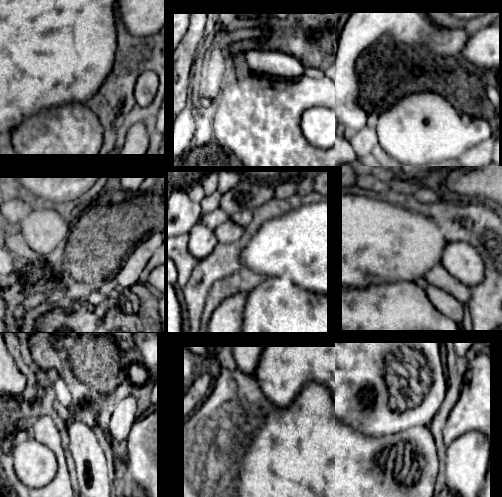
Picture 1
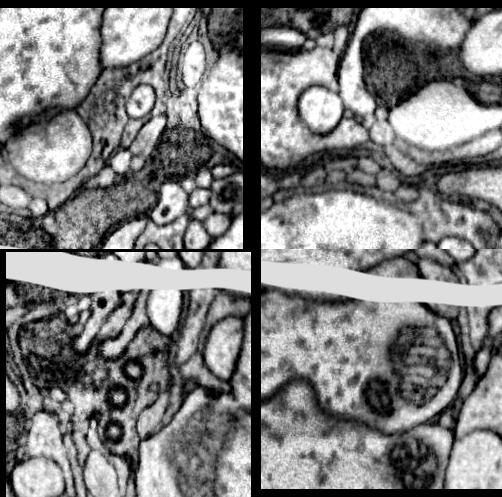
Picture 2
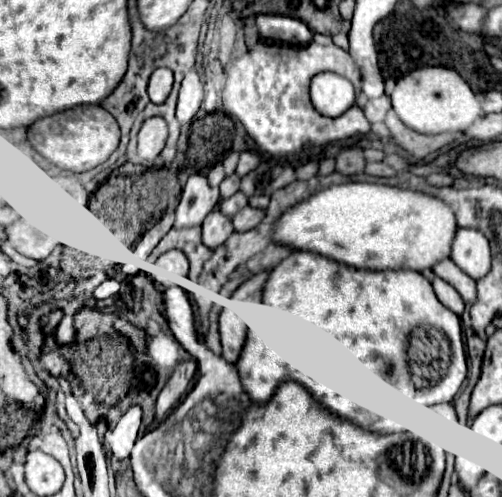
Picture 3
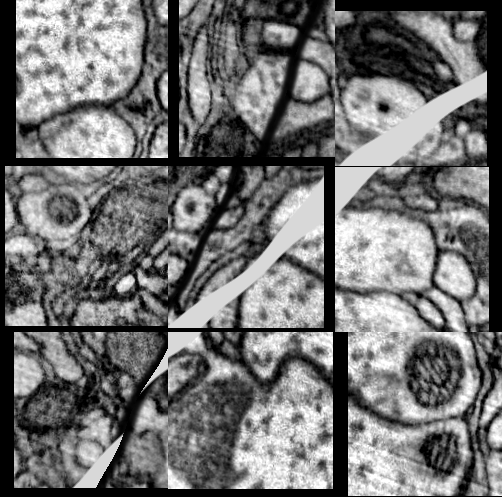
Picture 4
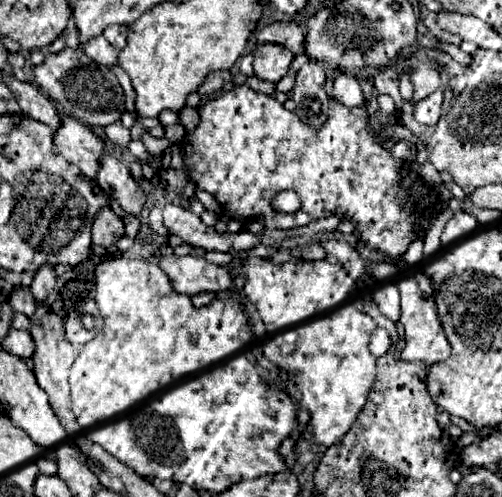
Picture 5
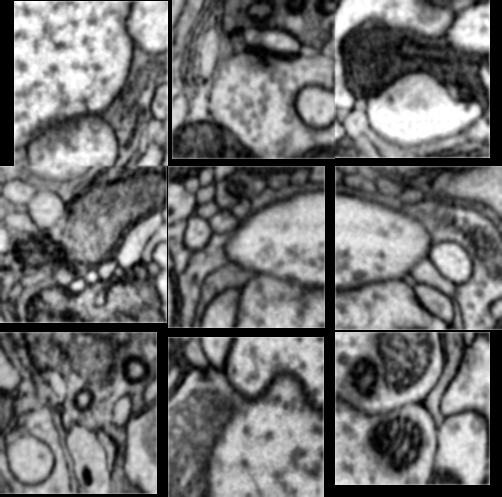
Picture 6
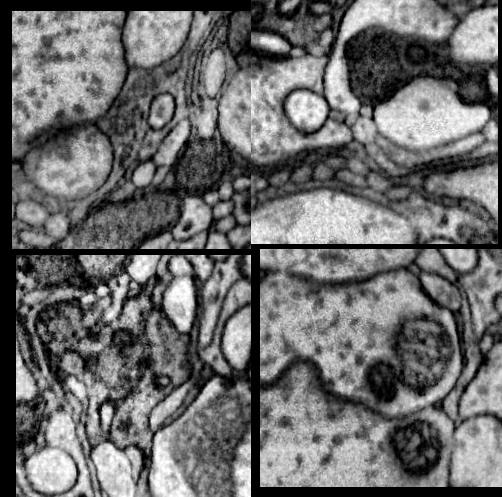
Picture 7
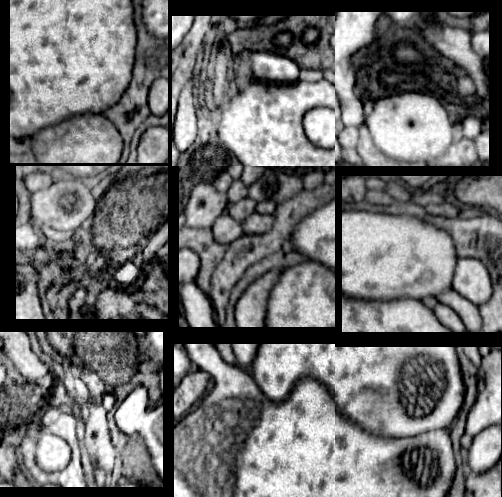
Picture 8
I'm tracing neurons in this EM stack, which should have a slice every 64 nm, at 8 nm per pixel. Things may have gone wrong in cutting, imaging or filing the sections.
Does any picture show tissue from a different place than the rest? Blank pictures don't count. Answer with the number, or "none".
5

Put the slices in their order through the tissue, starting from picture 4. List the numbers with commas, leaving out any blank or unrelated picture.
4, 8, 3, 1, 6, 7, 2

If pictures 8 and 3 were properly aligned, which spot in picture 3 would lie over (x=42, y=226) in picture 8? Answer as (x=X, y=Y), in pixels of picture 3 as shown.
(x=15, y=255)

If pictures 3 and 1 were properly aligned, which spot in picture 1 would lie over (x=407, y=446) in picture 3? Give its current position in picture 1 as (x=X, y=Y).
(x=402, y=446)

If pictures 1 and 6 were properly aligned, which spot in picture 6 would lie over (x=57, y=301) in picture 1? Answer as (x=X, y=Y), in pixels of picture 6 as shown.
(x=60, y=280)

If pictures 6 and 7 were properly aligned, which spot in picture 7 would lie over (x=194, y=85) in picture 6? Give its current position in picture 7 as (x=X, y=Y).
(x=202, y=103)

